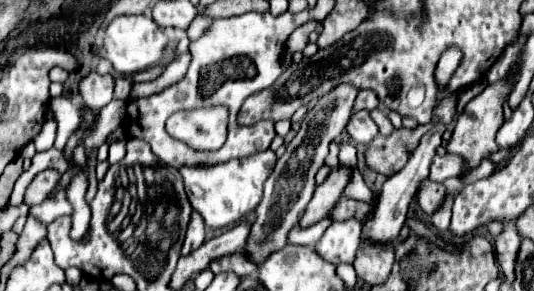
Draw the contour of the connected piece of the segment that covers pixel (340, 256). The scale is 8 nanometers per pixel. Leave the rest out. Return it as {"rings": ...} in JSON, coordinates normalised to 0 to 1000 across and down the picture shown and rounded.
{"rings":[[[648,753],[648,759],[622,759],[622,773],[610,787],[607,814],[588,849],[603,869],[610,897],[633,904],[659,904],[667,856],[674,842],[674,801],[678,801],[678,759],[670,753]]]}

